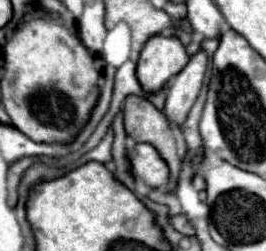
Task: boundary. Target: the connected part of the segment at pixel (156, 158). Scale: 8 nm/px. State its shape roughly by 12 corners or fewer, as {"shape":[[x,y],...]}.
{"shape":[[140,143],[132,175],[150,187],[170,183],[170,169],[152,145]]}

